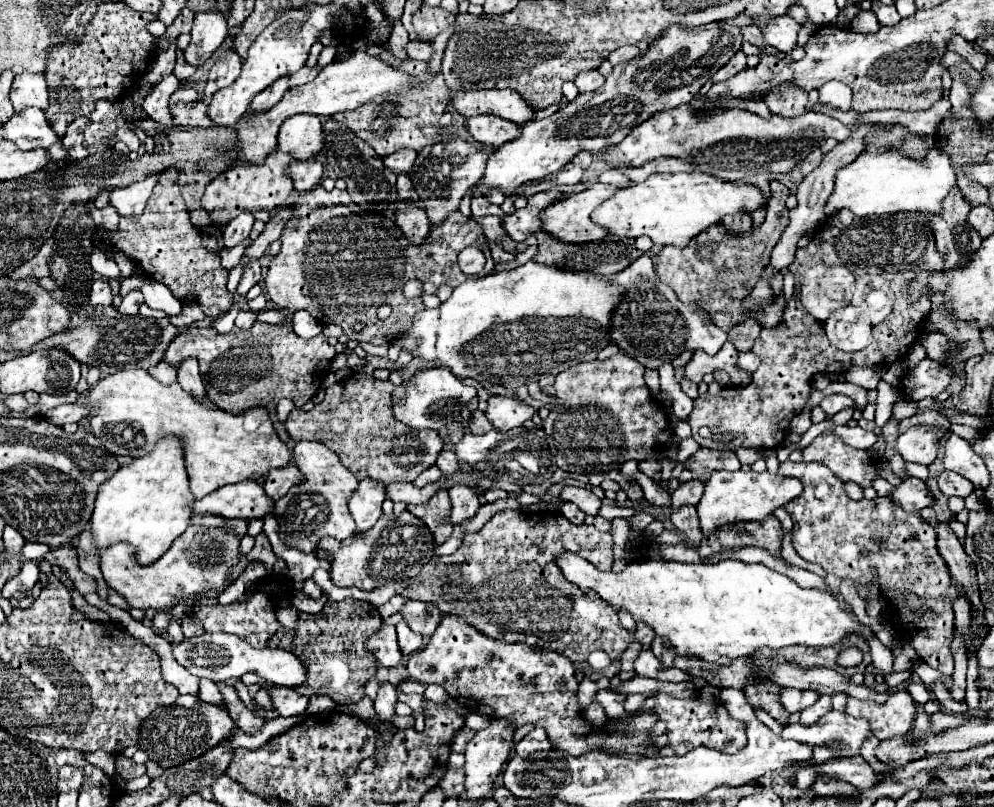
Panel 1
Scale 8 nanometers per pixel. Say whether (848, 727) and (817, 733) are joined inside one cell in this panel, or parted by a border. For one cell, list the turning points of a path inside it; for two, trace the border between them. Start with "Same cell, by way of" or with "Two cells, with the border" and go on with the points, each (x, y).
Same cell, by way of (832, 727)

